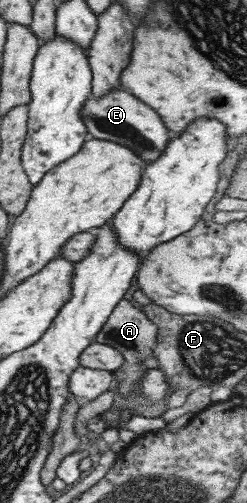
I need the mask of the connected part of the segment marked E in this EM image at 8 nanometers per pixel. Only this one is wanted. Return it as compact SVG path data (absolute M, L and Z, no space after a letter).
M114 88L108 94L86 98L80 108L80 117L89 138L115 142L133 151L145 165L154 162L166 149L168 137L166 125L158 114L146 103L140 102L134 95L122 88Z

